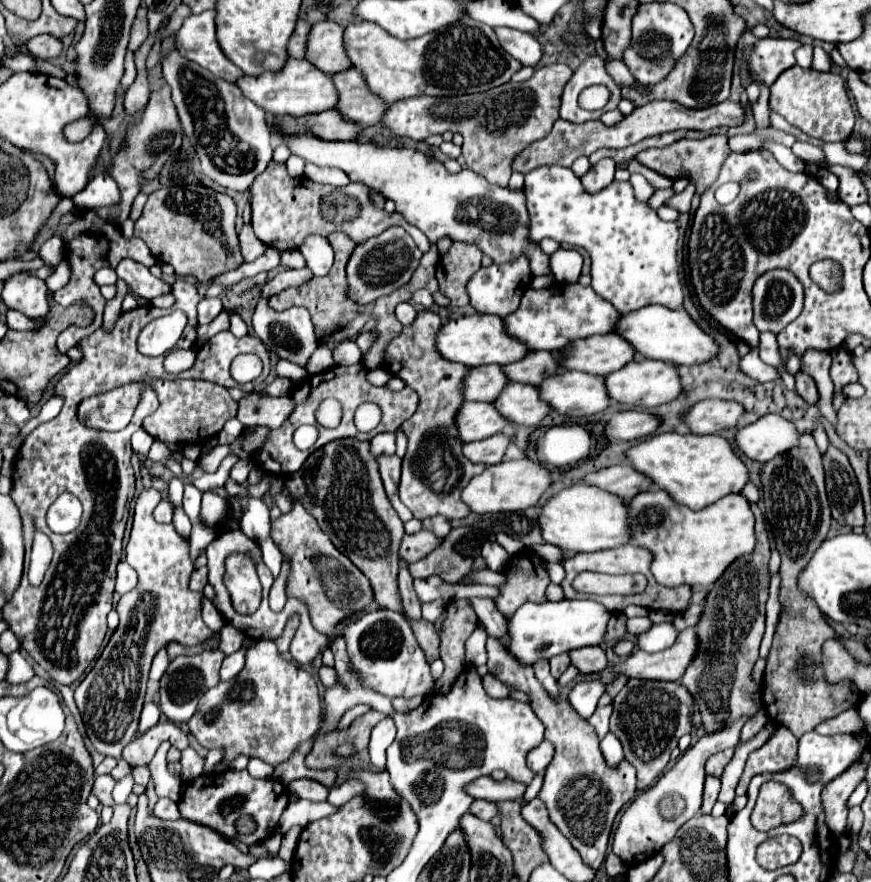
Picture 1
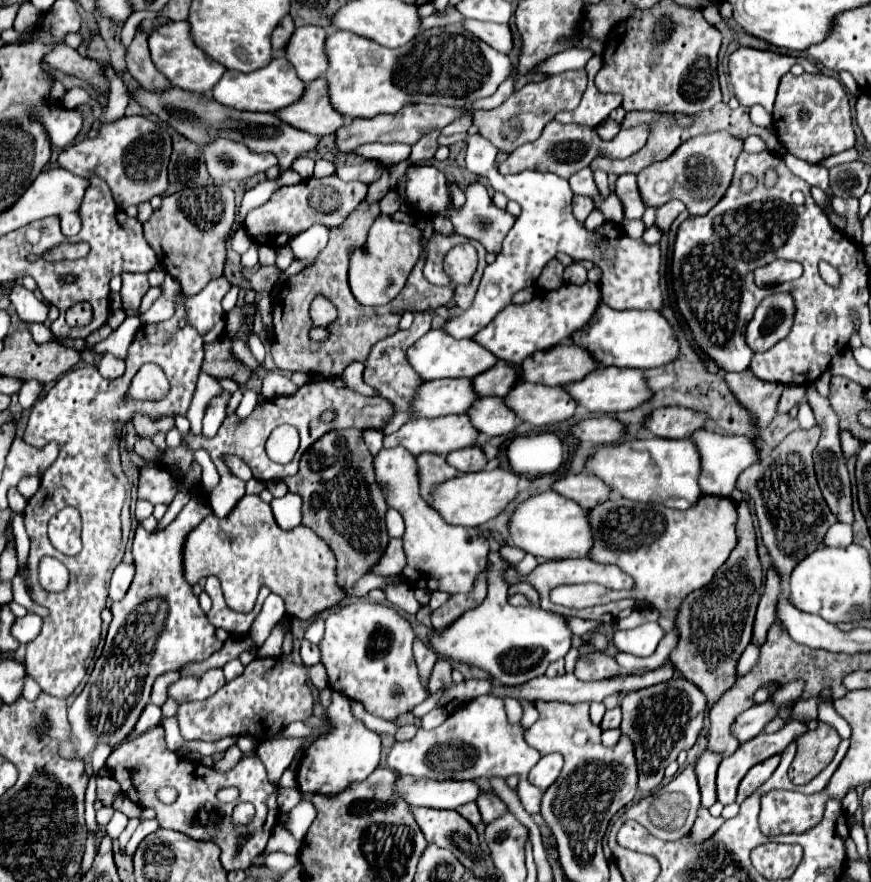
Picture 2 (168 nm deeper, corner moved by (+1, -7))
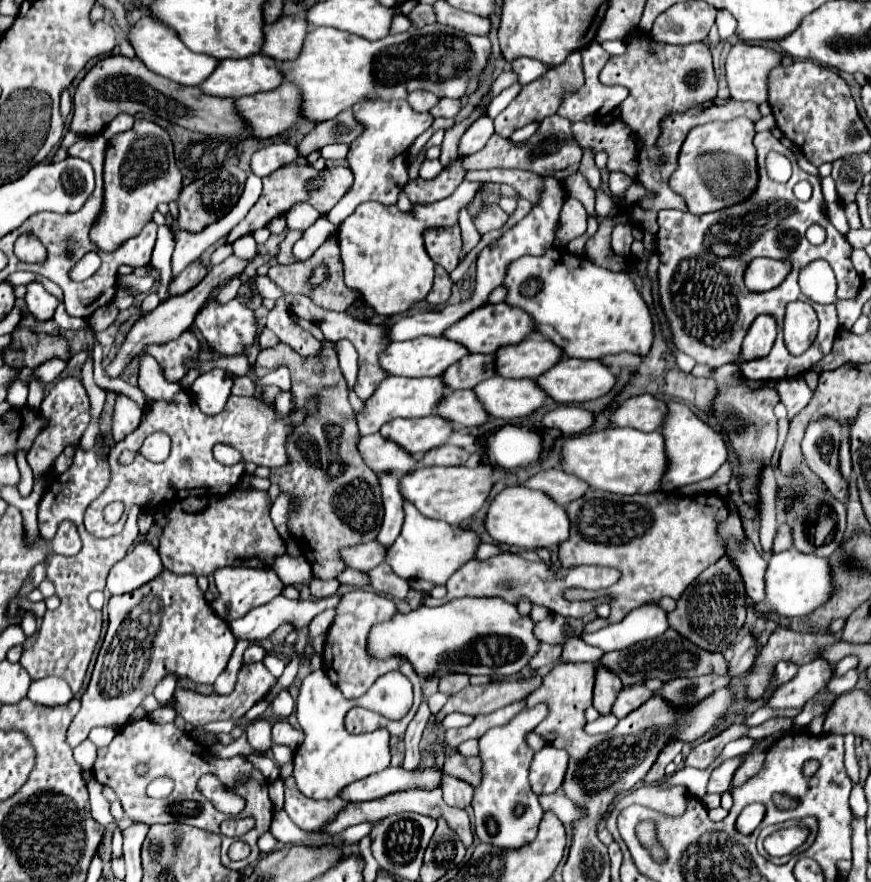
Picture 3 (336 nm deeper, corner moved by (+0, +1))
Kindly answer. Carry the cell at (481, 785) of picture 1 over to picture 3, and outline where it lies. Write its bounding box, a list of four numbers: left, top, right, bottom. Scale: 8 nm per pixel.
[338,768,442,802]

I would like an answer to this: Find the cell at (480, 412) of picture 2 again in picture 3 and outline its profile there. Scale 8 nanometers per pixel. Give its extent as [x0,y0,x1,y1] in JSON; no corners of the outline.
[436,390,488,426]

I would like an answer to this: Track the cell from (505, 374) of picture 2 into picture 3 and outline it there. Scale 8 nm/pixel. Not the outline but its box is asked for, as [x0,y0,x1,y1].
[440,354,494,390]

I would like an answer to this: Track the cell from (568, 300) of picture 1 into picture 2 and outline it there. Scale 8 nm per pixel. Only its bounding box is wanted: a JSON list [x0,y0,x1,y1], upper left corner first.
[473,282,601,364]

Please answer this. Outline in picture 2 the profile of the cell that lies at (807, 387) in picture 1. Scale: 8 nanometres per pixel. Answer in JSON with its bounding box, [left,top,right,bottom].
[806,384,853,524]

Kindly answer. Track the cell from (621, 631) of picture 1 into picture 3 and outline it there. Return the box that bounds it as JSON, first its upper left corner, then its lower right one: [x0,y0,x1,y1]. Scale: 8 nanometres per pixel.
[534,614,567,644]

